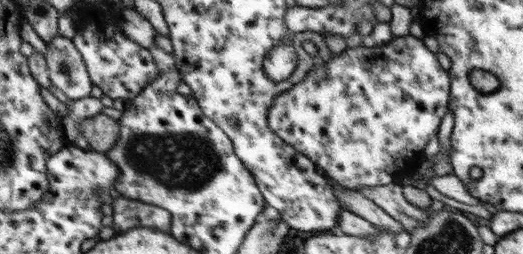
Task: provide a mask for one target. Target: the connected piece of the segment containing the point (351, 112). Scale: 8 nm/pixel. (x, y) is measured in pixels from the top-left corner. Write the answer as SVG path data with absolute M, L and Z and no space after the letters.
M412 35L399 37L390 41L387 45L357 48L347 48L341 55L327 62L324 66L319 66L307 73L307 76L290 90L281 92L273 100L273 105L267 113L267 124L273 134L277 134L281 140L285 140L297 152L309 158L320 171L328 173L329 177L336 180L341 186L351 190L359 188L373 188L373 186L383 186L399 181L402 177L413 175L419 167L421 160L425 159L424 149L429 140L437 136L441 119L448 112L450 96L450 78L446 70L443 70L437 61L436 54L430 52L423 40L419 40Z

